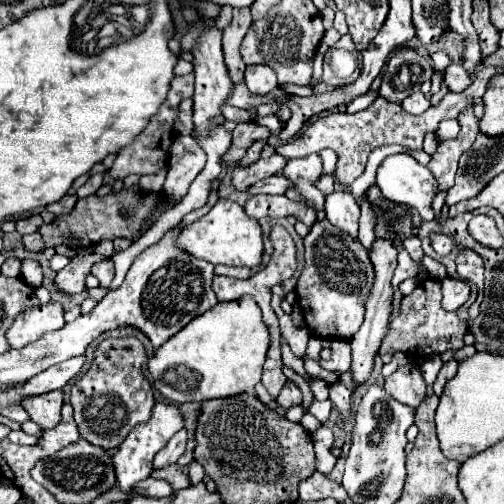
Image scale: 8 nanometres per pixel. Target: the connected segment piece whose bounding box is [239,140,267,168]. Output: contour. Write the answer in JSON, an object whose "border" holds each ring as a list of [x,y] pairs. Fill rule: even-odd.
{"border":[[[257,140],[249,150],[247,150],[247,154],[239,160],[239,166],[251,166],[255,160],[259,160],[261,158],[261,150],[263,150],[263,146],[267,144],[267,140]]]}

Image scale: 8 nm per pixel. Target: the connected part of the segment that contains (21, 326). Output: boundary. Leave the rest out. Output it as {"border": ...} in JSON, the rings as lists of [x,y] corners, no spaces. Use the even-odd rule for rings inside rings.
{"border":[[[59,302],[41,304],[39,308],[31,308],[17,316],[13,326],[7,330],[9,348],[23,348],[49,330],[63,328],[63,308]]]}

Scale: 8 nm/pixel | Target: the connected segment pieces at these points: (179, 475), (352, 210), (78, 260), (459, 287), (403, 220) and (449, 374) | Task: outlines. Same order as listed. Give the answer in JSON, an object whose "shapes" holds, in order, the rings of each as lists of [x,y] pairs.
{"shapes":[[[[169,464],[167,468],[159,468],[151,474],[153,478],[163,478],[167,482],[171,482],[171,486],[177,488],[187,488],[189,486],[189,478],[187,478],[187,468],[179,466],[179,464]]],[[[337,190],[325,198],[327,220],[341,228],[343,232],[357,236],[357,220],[359,220],[359,204],[355,202],[351,192]]],[[[77,254],[71,258],[71,262],[61,270],[57,272],[55,276],[55,286],[63,292],[73,292],[73,294],[79,294],[85,290],[85,278],[91,274],[91,266],[97,264],[97,262],[103,262],[107,260],[107,256],[101,256],[101,254]]],[[[447,276],[441,280],[441,288],[443,288],[443,308],[445,310],[457,310],[469,298],[469,286],[463,280]]],[[[373,184],[367,190],[365,198],[371,204],[373,214],[375,214],[375,236],[391,240],[401,250],[403,240],[415,236],[415,226],[411,222],[411,206],[389,202],[389,210],[383,210],[381,204],[387,200],[385,196],[381,196],[377,184]]],[[[449,360],[449,362],[443,364],[443,368],[441,368],[441,372],[439,372],[439,376],[437,376],[435,384],[433,384],[433,390],[435,390],[437,396],[441,396],[443,386],[447,384],[447,380],[451,380],[455,376],[455,372],[457,372],[457,360]]]]}

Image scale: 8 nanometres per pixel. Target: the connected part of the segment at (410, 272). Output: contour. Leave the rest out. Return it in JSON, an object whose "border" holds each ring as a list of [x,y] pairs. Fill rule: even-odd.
{"border":[[[401,250],[398,253],[397,267],[391,280],[391,288],[393,288],[393,292],[397,290],[399,284],[403,282],[403,280],[416,277],[423,270],[424,267],[422,264],[414,262],[406,250]]]}

